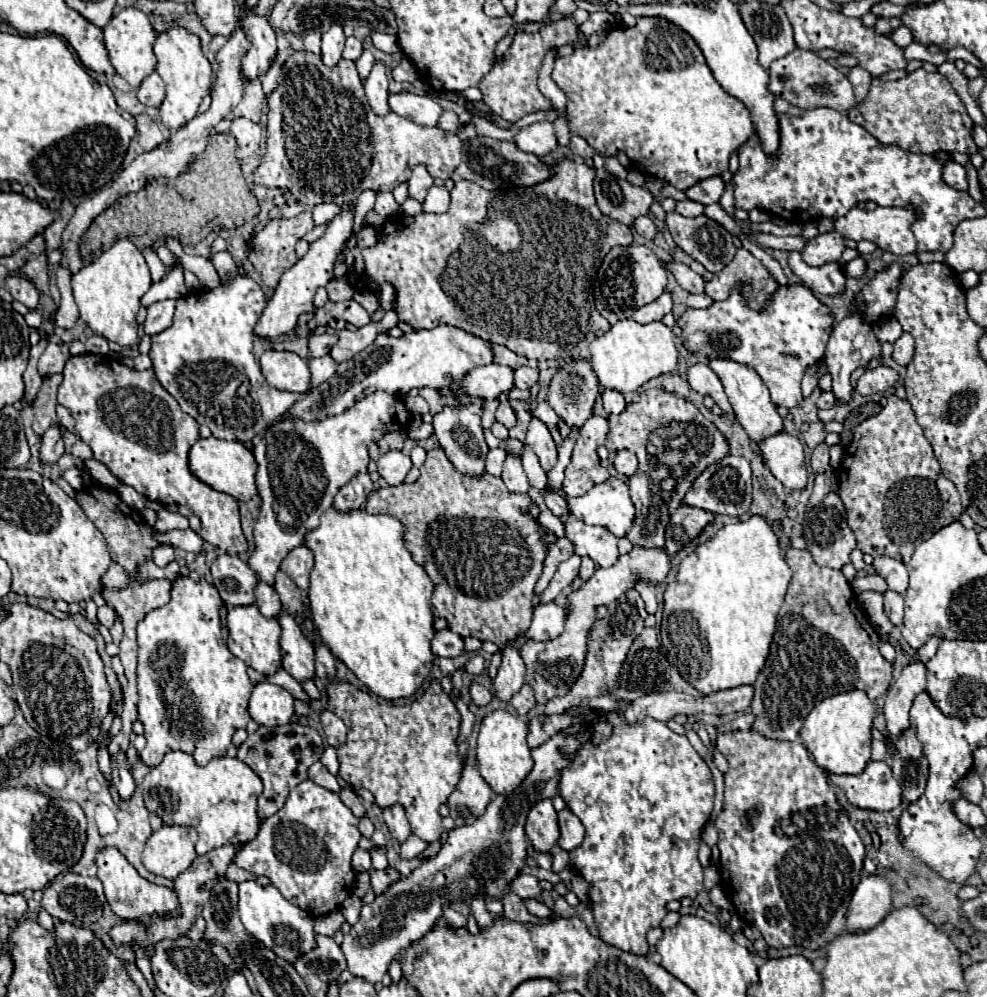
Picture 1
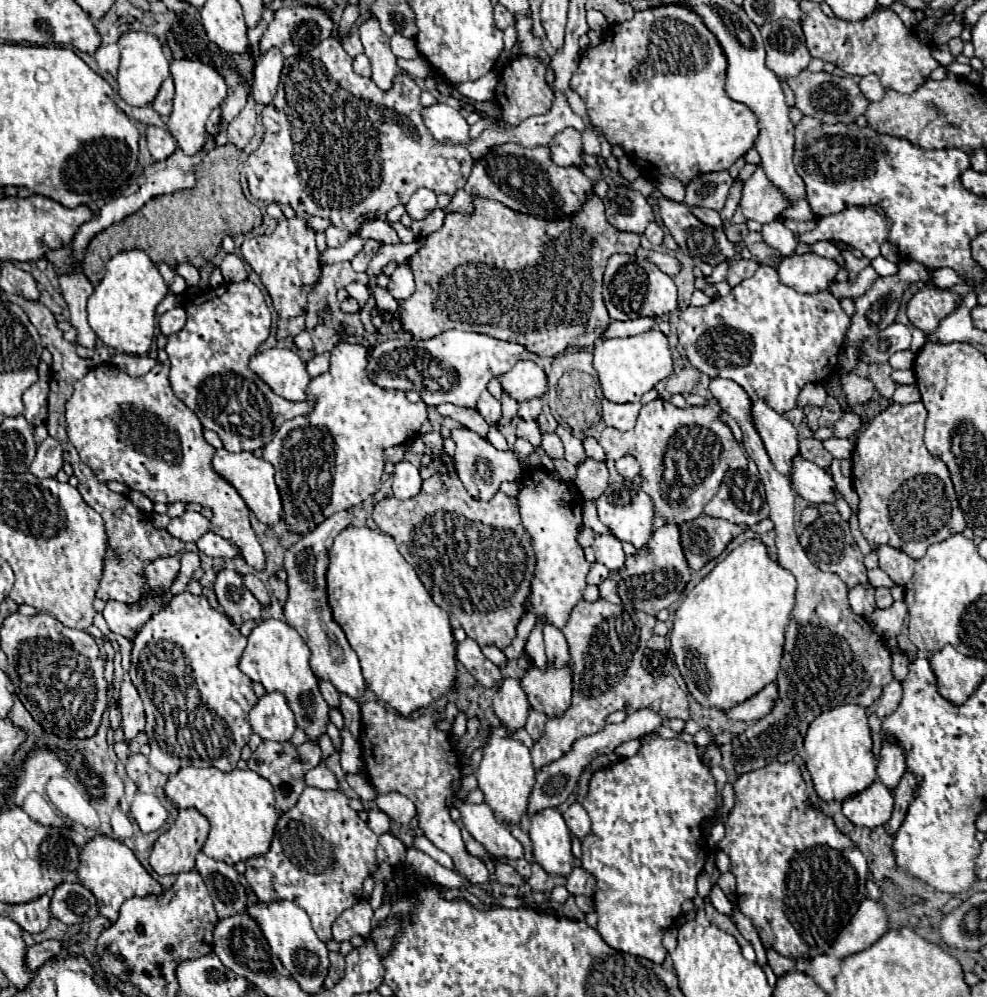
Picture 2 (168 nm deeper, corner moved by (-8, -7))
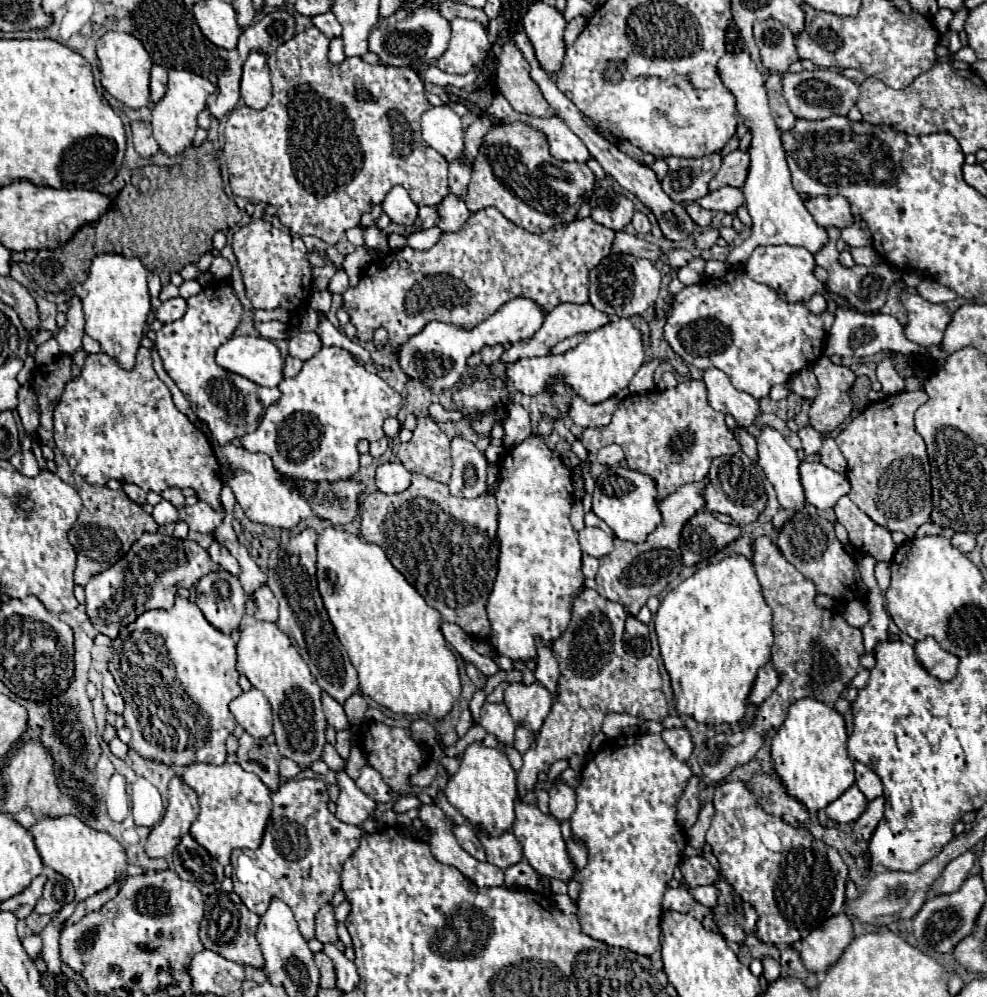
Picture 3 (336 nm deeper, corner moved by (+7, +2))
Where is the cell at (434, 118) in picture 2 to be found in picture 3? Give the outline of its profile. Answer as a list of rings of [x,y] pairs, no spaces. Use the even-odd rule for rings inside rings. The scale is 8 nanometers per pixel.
[[[432,106],[422,114],[422,138],[448,162],[462,156],[462,134],[460,116],[450,106]]]

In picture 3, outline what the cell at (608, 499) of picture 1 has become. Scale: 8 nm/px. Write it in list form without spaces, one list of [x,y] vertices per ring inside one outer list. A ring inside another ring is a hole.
[[[612,466],[612,470],[604,470],[596,478],[596,488],[592,494],[592,512],[604,520],[616,538],[628,540],[628,542],[642,542],[646,536],[658,526],[660,512],[658,512],[658,500],[656,500],[656,486],[648,476],[626,468],[626,478],[620,466]]]

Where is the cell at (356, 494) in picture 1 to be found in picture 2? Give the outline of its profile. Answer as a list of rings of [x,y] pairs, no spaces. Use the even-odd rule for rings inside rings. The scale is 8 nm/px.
[[[339,511],[331,515],[327,521],[317,525],[311,533],[307,533],[303,539],[299,539],[295,545],[291,545],[285,551],[285,571],[287,571],[287,585],[289,585],[289,599],[283,607],[287,623],[297,629],[297,633],[303,637],[307,647],[311,649],[309,665],[313,673],[323,679],[331,681],[335,689],[355,701],[363,697],[365,693],[365,679],[359,667],[359,659],[355,651],[351,649],[343,629],[335,623],[331,615],[331,607],[327,601],[327,585],[325,585],[325,573],[329,565],[329,549],[333,545],[333,539],[339,531],[343,531],[351,521],[351,515],[347,511]]]

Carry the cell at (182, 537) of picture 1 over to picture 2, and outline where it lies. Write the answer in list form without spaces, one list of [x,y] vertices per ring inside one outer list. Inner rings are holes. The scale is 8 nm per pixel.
[[[213,531],[205,533],[199,541],[197,541],[197,549],[203,551],[209,557],[231,557],[231,559],[239,559],[239,549],[235,549],[235,545],[231,545],[231,541],[215,535]]]

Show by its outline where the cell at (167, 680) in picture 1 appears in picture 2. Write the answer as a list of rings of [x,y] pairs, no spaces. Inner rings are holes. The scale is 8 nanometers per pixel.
[[[189,591],[175,595],[165,609],[155,613],[141,627],[131,649],[129,677],[145,705],[145,733],[151,747],[151,767],[165,775],[175,775],[183,765],[215,767],[223,773],[231,773],[237,767],[241,749],[249,743],[253,733],[247,715],[257,703],[251,679],[239,669],[239,657],[243,655],[245,645],[247,639],[227,615],[215,611],[207,603],[207,597],[197,597]]]

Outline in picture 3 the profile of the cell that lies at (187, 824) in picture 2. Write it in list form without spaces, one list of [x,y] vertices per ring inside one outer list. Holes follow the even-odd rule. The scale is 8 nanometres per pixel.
[[[178,776],[170,780],[168,786],[168,806],[160,824],[156,824],[146,840],[146,854],[150,858],[170,856],[180,838],[188,834],[192,822],[198,818],[196,792],[188,788]]]

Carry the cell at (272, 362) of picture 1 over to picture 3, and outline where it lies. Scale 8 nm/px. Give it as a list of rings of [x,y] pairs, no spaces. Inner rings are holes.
[[[232,336],[216,352],[216,362],[260,386],[274,388],[284,378],[284,358],[272,340],[262,336]]]

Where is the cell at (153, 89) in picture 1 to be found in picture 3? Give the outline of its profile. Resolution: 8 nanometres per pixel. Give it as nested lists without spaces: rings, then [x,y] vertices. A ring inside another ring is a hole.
[[[156,64],[154,68],[152,68],[152,74],[150,74],[150,102],[158,102],[162,96],[164,96],[164,92],[166,92],[166,80],[168,80],[168,76],[166,76],[166,68],[164,66],[160,66],[160,64]]]

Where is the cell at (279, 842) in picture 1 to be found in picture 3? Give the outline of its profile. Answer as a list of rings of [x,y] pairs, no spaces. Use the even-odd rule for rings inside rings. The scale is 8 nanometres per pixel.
[[[304,778],[304,780],[286,780],[276,792],[272,792],[272,814],[264,830],[262,844],[256,850],[234,850],[232,852],[232,868],[234,868],[234,892],[242,898],[250,912],[262,916],[272,898],[280,898],[290,904],[298,928],[304,940],[314,938],[314,914],[322,904],[330,902],[332,896],[340,890],[342,884],[342,866],[358,848],[362,838],[362,828],[340,822],[328,810],[328,792],[326,784],[320,778]]]

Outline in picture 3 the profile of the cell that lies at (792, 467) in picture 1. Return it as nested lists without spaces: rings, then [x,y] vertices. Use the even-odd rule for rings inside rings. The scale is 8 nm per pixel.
[[[800,462],[800,482],[804,488],[806,502],[814,504],[818,510],[834,508],[836,500],[850,490],[848,478],[844,474],[832,472],[822,462]]]

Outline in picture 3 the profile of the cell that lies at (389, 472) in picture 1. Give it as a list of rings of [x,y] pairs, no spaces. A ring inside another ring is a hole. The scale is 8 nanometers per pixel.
[[[384,462],[376,468],[376,488],[384,494],[398,494],[410,486],[410,472],[402,462]]]

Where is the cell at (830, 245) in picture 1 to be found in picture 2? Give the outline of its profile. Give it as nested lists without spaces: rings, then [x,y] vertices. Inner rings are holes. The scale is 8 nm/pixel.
[[[815,253],[785,257],[777,267],[779,281],[799,293],[825,291],[835,281],[837,271],[839,265],[835,261],[819,257]]]

